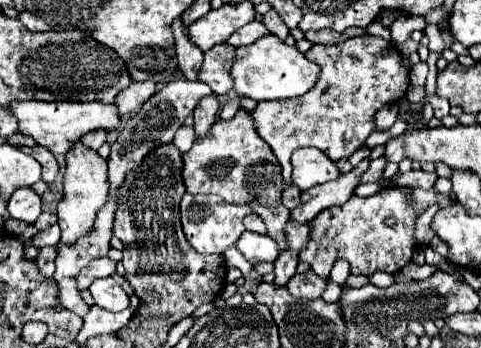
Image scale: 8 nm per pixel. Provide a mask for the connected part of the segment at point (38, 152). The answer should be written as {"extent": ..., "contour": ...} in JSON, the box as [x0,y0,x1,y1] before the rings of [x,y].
{"extent":[32,146,58,184],"contour":[[[34,146],[32,148],[32,156],[40,162],[42,166],[42,180],[46,184],[52,184],[56,174],[58,174],[58,162],[54,158],[54,154],[50,150],[44,150],[44,146]]]}

